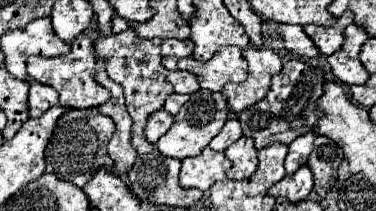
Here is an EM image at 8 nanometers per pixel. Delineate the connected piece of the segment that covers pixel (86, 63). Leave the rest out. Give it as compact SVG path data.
M80 33L72 41L72 51L66 55L52 57L52 59L38 55L38 57L30 57L26 61L26 73L28 73L30 81L54 87L60 95L60 105L70 105L76 109L100 107L102 103L106 103L110 99L108 89L94 81L94 67L96 67L96 59L92 55L92 39L84 33Z

